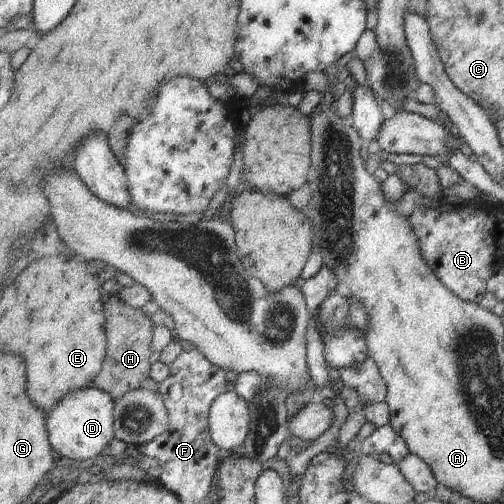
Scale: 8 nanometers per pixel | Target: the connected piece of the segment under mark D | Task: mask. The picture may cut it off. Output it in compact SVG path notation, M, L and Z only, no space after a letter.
M91 386L71 392L55 406L53 412L46 414L47 430L50 441L58 456L67 456L78 465L87 465L106 452L111 440L116 437L114 397L103 389Z

